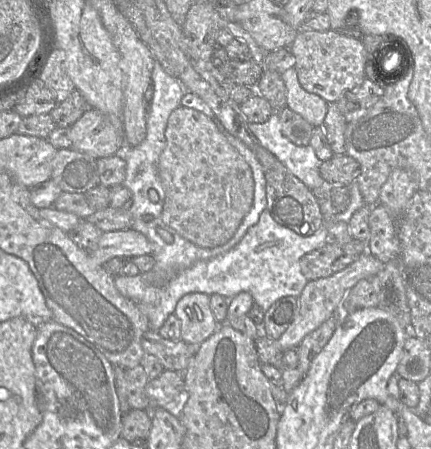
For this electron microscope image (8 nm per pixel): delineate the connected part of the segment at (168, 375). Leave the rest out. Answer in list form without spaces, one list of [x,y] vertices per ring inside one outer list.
[[[165,370],[159,377],[146,385],[149,409],[163,408],[176,418],[182,416],[189,394],[185,387],[183,373]]]

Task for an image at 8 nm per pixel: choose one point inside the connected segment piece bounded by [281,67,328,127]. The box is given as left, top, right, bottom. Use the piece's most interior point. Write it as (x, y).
(313, 108)

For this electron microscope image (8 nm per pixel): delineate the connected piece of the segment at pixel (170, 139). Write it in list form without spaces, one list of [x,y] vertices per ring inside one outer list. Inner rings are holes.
[[[176,108],[169,116],[165,136],[166,147],[158,161],[158,173],[166,196],[162,221],[198,247],[224,245],[234,236],[253,206],[255,183],[250,166],[218,130],[214,121],[195,109]]]

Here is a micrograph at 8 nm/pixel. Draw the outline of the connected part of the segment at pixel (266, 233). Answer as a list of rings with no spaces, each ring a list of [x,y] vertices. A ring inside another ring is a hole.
[[[265,209],[257,224],[249,228],[241,241],[225,254],[205,261],[198,261],[179,272],[164,284],[154,284],[146,274],[118,275],[115,286],[124,296],[133,300],[149,319],[149,329],[159,332],[169,315],[174,314],[179,300],[189,293],[219,294],[227,300],[240,292],[252,295],[254,303],[264,313],[283,297],[298,298],[308,283],[300,269],[301,258],[328,242],[328,230],[324,225],[313,235],[303,237],[278,224]]]

